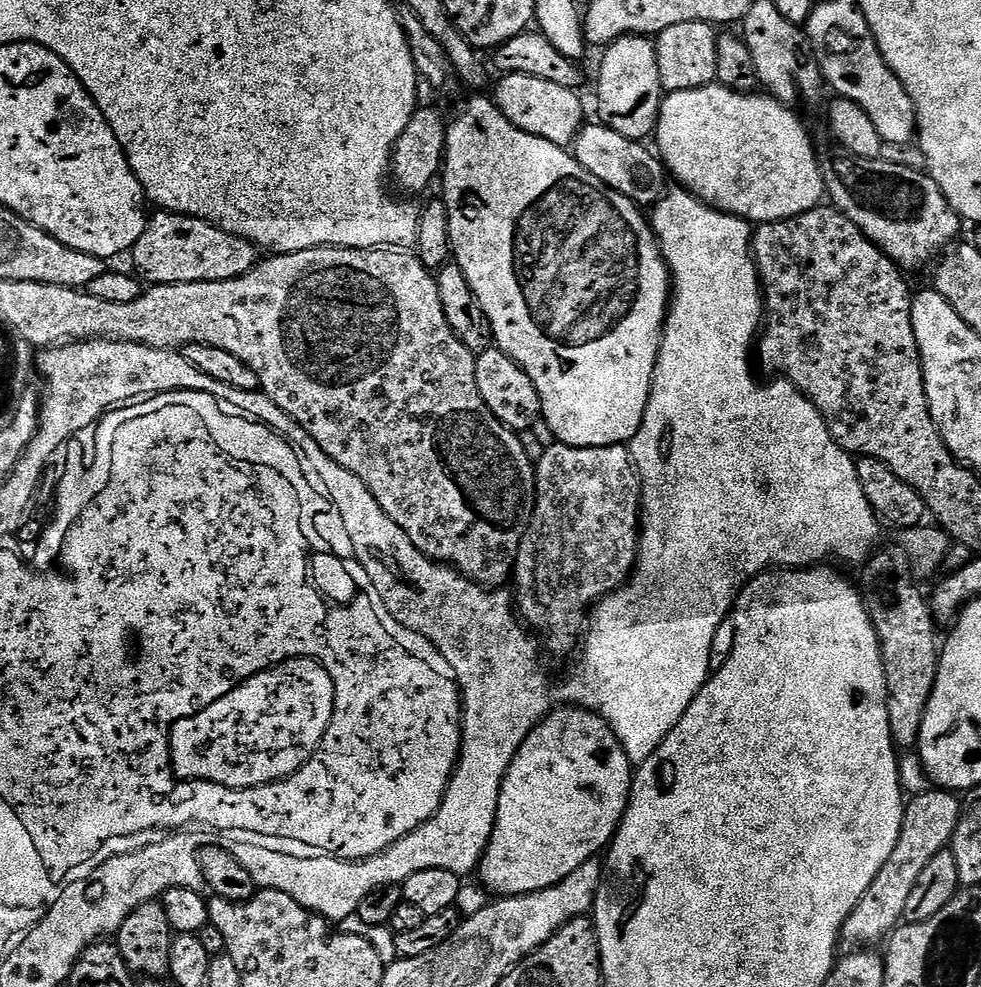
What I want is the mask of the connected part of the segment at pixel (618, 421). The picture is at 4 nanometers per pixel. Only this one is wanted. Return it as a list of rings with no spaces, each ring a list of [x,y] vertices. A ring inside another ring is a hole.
[[[484,94],[473,96],[476,97],[465,106],[460,117],[448,124],[448,147],[442,169],[442,199],[450,218],[454,262],[460,267],[462,274],[466,274],[470,290],[474,290],[490,322],[495,347],[514,358],[514,362],[518,362],[518,366],[522,366],[522,370],[530,374],[530,382],[534,382],[540,395],[543,423],[548,423],[549,430],[556,435],[553,437],[559,443],[575,448],[627,445],[638,434],[642,418],[646,414],[660,343],[664,337],[664,321],[668,319],[670,293],[673,291],[668,263],[664,261],[656,233],[652,231],[645,213],[644,216],[640,213],[643,211],[633,200],[618,194],[618,190],[610,190],[606,182],[598,182],[598,178],[594,178],[590,170],[582,167],[568,148],[559,148],[554,146],[554,142],[546,142],[542,138],[534,138],[534,134],[518,130],[518,126],[514,126],[502,115],[495,99],[488,97],[487,100]]]

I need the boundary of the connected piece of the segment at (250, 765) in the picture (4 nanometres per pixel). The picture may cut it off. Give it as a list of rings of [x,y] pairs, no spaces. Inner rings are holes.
[[[304,657],[285,660],[252,675],[246,682],[233,684],[208,704],[179,717],[174,773],[182,782],[210,781],[227,788],[256,788],[292,776],[325,741],[333,708],[334,684],[329,672],[316,660]]]

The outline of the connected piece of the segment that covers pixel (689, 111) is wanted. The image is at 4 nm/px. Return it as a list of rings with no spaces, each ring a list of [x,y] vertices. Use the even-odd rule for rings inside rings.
[[[713,82],[704,88],[670,92],[661,99],[660,117],[654,133],[655,147],[665,169],[676,175],[675,183],[704,204],[757,225],[772,224],[790,215],[784,184],[820,186],[824,182],[818,148],[812,145],[812,136],[799,118],[793,109],[773,96],[735,92]]]

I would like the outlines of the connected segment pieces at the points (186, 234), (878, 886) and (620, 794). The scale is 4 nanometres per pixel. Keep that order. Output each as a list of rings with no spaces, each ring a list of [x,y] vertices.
[[[163,210],[149,215],[142,238],[132,248],[130,259],[135,275],[149,285],[222,282],[245,276],[258,263],[257,245],[250,240],[231,236],[229,232],[193,216],[179,216]]]
[[[929,790],[921,796],[913,796],[904,805],[902,830],[898,834],[898,846],[894,846],[886,866],[878,870],[878,878],[870,882],[870,890],[862,894],[862,902],[854,906],[850,918],[846,918],[844,929],[840,932],[843,947],[848,950],[868,950],[901,927],[906,902],[922,870],[934,858],[934,854],[945,851],[952,843],[952,835],[958,826],[961,801],[947,790]]]
[[[560,706],[549,712],[540,721],[536,729],[528,735],[526,742],[522,742],[514,762],[510,762],[510,770],[500,787],[498,814],[494,822],[492,837],[488,843],[488,849],[484,851],[484,856],[480,860],[478,869],[479,883],[493,897],[503,898],[505,896],[521,896],[531,892],[541,892],[558,882],[562,882],[562,878],[566,878],[566,874],[574,874],[574,870],[578,870],[578,866],[582,866],[582,862],[593,859],[593,857],[603,853],[611,845],[612,837],[615,836],[617,828],[620,827],[620,820],[624,816],[624,811],[628,809],[628,798],[632,795],[633,775],[634,766],[628,760],[626,750],[618,742],[618,738],[611,726],[597,712],[590,712],[586,708],[575,706]]]

